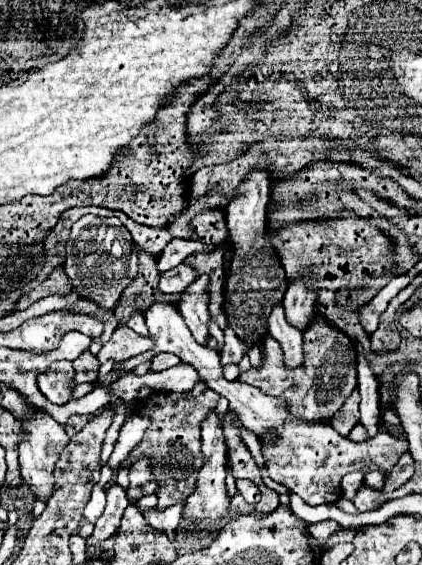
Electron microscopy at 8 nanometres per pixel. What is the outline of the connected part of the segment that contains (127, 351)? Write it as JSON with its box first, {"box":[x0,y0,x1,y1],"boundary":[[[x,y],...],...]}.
{"box":[98,325,154,363],"boundary":[[[120,325],[112,339],[100,349],[98,359],[100,363],[104,363],[106,359],[114,359],[114,361],[126,361],[130,357],[136,357],[144,351],[150,351],[154,347],[154,339],[152,335],[138,335],[132,329],[128,329],[126,325]]]}

